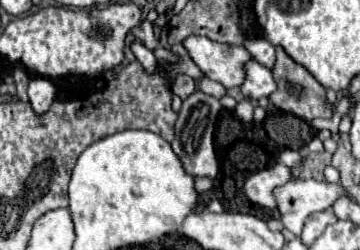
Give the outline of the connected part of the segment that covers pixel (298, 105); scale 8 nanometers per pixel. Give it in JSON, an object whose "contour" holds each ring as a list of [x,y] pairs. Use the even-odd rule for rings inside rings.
{"contour":[[[276,47],[276,63],[274,63],[274,79],[278,89],[268,97],[270,103],[286,113],[294,113],[306,121],[312,121],[316,117],[332,117],[332,105],[326,99],[326,89],[308,73],[306,67],[302,67],[300,63],[296,63],[282,47]]]}

